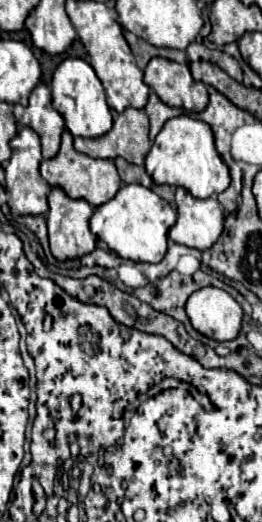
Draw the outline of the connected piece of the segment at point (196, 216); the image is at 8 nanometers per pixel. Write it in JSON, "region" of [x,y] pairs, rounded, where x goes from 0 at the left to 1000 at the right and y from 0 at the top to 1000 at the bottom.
{"region":[[[672,364],[679,421],[641,452],[702,471],[748,479],[794,479],[855,437],[855,402],[824,379],[756,383],[718,364]]]}

